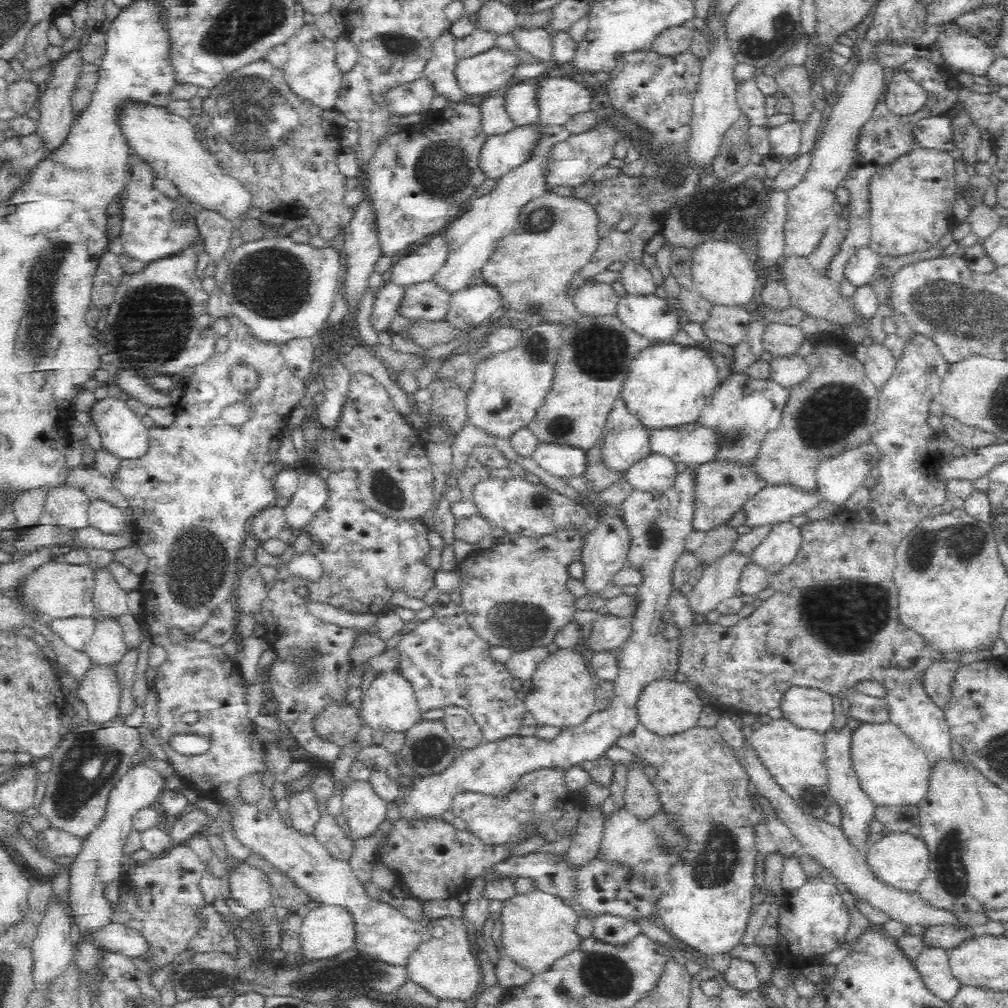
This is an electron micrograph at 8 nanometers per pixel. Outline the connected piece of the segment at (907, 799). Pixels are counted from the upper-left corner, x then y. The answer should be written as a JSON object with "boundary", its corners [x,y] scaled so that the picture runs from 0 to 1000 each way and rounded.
{"boundary":[[[853,717],[844,725],[842,749],[852,778],[867,799],[910,800],[919,790],[925,758],[918,746],[887,718]]]}

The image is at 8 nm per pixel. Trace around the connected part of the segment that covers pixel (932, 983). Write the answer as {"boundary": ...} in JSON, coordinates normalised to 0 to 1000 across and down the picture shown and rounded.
{"boundary":[[[918,938],[908,950],[917,976],[935,992],[943,993],[955,977],[943,963],[941,941]]]}

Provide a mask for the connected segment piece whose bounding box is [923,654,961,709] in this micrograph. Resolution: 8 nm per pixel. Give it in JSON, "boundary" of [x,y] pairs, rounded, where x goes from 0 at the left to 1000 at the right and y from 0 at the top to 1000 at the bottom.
{"boundary":[[[950,649],[931,652],[918,667],[916,678],[919,687],[934,703],[943,692],[943,679],[952,660]]]}

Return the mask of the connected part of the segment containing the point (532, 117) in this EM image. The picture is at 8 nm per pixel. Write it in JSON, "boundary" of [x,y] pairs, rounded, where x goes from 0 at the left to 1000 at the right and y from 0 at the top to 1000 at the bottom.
{"boundary":[[[529,80],[507,82],[497,91],[500,110],[511,126],[521,126],[533,122],[534,114],[530,99]]]}

